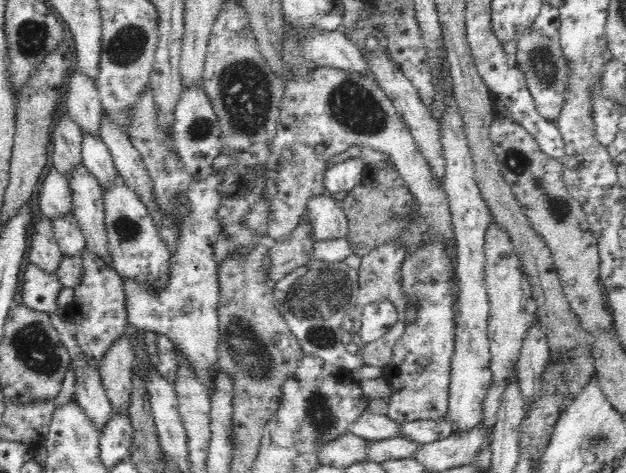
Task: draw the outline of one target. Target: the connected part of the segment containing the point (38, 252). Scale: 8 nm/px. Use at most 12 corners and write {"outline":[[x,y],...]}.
{"outline":[[41,214],[30,226],[29,259],[55,273],[63,251],[52,220]]}

